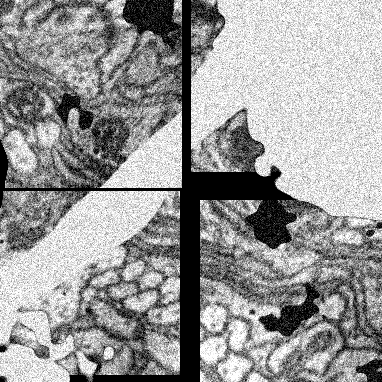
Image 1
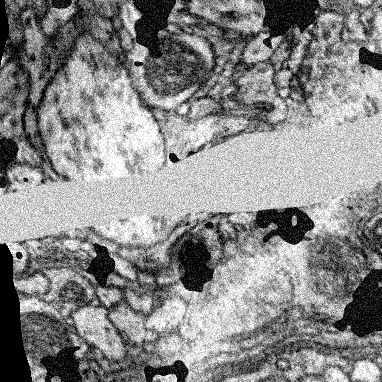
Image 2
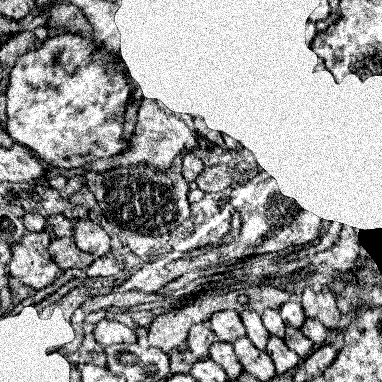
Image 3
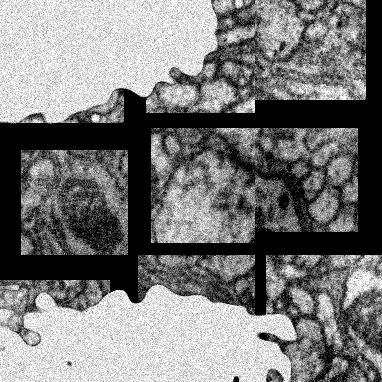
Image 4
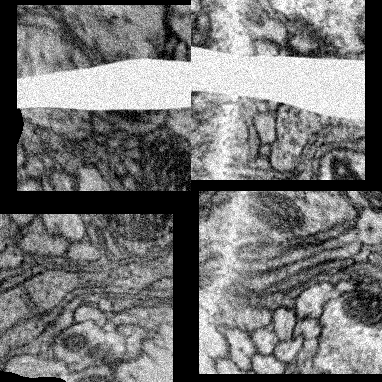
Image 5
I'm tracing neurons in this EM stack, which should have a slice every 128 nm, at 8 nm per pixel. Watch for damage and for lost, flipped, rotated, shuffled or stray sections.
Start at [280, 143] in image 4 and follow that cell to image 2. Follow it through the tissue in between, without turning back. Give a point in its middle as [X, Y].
[365, 371]

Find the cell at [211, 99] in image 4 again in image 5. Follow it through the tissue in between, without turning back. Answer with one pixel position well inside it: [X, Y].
[35, 241]

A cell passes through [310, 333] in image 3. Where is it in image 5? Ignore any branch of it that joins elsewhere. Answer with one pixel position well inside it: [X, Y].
[305, 327]

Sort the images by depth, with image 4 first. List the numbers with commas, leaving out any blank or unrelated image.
4, 2, 3, 1, 5

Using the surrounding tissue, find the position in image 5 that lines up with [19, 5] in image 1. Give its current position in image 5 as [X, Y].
[347, 35]

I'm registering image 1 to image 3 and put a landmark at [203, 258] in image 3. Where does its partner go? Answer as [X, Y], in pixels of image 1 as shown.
[240, 253]

